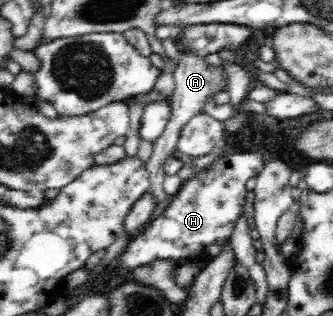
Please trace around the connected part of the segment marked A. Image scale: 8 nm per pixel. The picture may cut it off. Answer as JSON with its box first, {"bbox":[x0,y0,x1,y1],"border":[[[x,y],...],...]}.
{"bbox":[146,26,229,213],"border":[[[179,26],[180,32],[175,37],[172,37],[174,41],[176,41],[176,46],[178,47],[178,60],[175,65],[175,67],[172,67],[173,77],[175,79],[175,88],[173,91],[173,94],[170,96],[171,98],[171,106],[172,106],[172,113],[168,122],[168,125],[166,126],[166,129],[162,132],[162,135],[158,136],[158,139],[153,142],[153,145],[151,149],[153,150],[153,153],[146,163],[146,171],[148,174],[148,191],[150,194],[152,194],[152,198],[154,198],[154,211],[158,213],[158,211],[169,201],[170,196],[164,192],[164,189],[162,188],[162,182],[164,181],[165,173],[164,173],[164,161],[166,161],[166,157],[170,157],[170,153],[176,150],[176,141],[178,141],[178,137],[180,137],[180,131],[192,117],[198,114],[204,113],[204,106],[206,105],[207,101],[210,101],[212,97],[221,91],[228,91],[228,85],[229,85],[229,78],[224,69],[222,67],[218,66],[212,66],[208,64],[204,60],[204,56],[202,55],[196,55],[193,51],[185,51],[185,49],[181,49],[179,45],[177,45],[177,39],[188,29],[190,26]]]}

